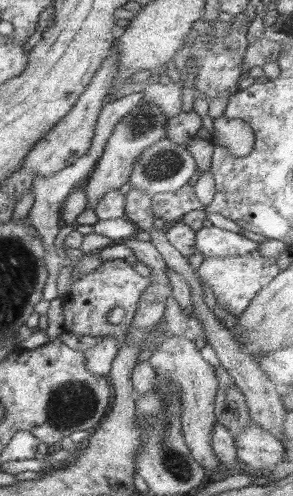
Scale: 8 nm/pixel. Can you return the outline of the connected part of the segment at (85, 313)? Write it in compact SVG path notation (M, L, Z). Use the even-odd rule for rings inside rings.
M124 259L107 260L100 263L94 272L78 278L62 298L64 332L80 337L113 336L122 348L127 341L130 325L139 307L142 292L150 287L152 280L148 276L140 276L134 265ZM116 306L124 308L125 317L117 325L106 320L108 312Z

